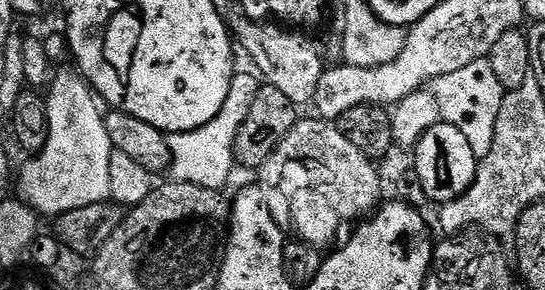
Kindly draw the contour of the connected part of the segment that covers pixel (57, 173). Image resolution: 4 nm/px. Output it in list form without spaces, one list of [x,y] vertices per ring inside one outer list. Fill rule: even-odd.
[[[73,64],[64,65],[59,70],[58,68],[55,70],[53,77],[48,85],[49,93],[46,93],[46,109],[47,109],[47,121],[49,121],[49,135],[47,137],[47,143],[43,150],[29,158],[28,162],[25,163],[24,167],[20,171],[20,175],[16,177],[16,189],[18,185],[18,189],[20,191],[19,196],[21,200],[23,200],[27,205],[33,207],[35,212],[42,214],[43,216],[48,215],[48,217],[55,217],[62,213],[67,213],[70,210],[76,210],[78,207],[86,207],[91,206],[92,203],[102,202],[107,200],[110,196],[111,188],[109,186],[109,164],[111,162],[111,155],[113,153],[113,145],[111,143],[110,138],[108,138],[108,131],[106,127],[106,120],[104,118],[103,112],[99,111],[96,103],[98,104],[97,96],[94,91],[91,89],[89,82],[85,77],[79,73],[78,70],[75,69]]]

